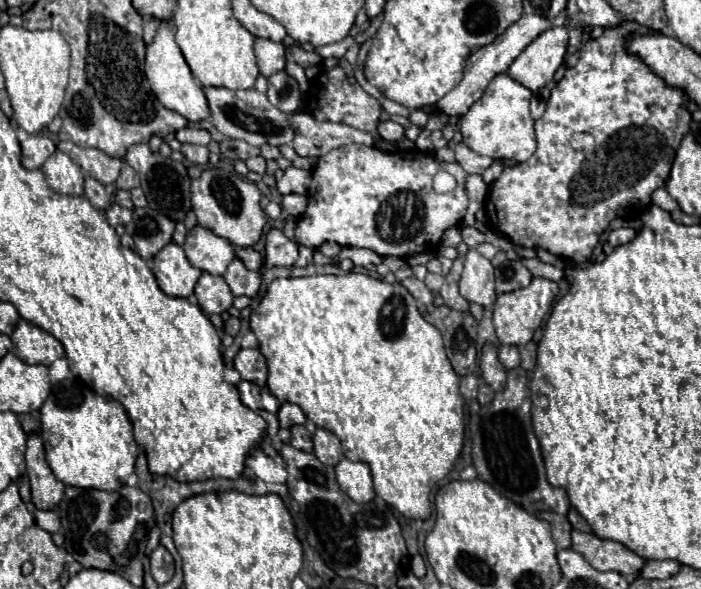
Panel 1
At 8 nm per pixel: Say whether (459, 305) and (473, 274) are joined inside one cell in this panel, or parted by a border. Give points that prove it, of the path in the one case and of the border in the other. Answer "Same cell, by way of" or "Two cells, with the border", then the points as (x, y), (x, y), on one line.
Two cells, with the border (461, 257), (464, 270), (459, 282), (459, 292), (466, 301), (471, 303)

